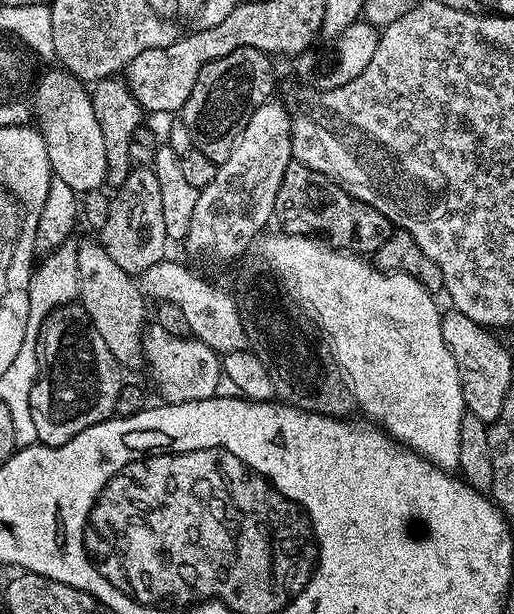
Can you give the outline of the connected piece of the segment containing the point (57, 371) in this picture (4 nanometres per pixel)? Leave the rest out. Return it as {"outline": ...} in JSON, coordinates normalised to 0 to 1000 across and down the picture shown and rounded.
{"outline":[[[150,490],[109,502],[86,521],[78,534],[78,547],[70,560],[74,575],[74,616],[66,621],[58,656],[62,658],[62,691],[70,691],[70,710],[84,726],[123,726],[132,723],[163,697],[179,697],[206,686],[222,674],[226,645],[233,645],[233,632],[241,625],[239,598],[210,573],[210,560],[195,549],[195,541],[179,528],[171,508]]]}

